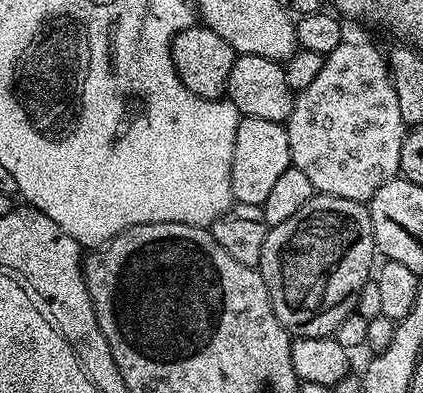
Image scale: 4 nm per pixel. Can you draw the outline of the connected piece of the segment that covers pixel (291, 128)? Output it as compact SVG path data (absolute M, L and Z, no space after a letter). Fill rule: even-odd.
M342 39L331 54L327 54L323 70L302 92L296 93L293 113L284 121L289 139L289 158L292 167L307 174L318 193L368 202L386 182L400 173L400 150L407 125L399 118L399 98L395 94L393 74L384 51L361 40Z

